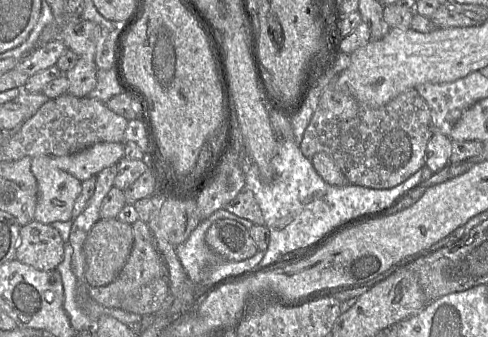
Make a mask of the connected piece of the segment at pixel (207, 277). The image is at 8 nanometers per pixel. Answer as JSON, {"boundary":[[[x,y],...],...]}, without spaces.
{"boundary":[[[219,209],[215,211],[212,215],[210,215],[208,218],[201,221],[199,225],[192,231],[192,233],[190,234],[190,236],[184,243],[175,247],[176,255],[188,279],[191,281],[191,283],[195,287],[198,287],[200,285],[210,284],[224,276],[227,276],[230,274],[236,274],[244,270],[248,270],[254,266],[257,266],[264,257],[265,252],[258,250],[254,256],[246,260],[239,261],[239,262],[231,262],[231,261],[225,260],[219,254],[211,250],[209,246],[206,244],[205,235],[208,229],[210,228],[210,226],[215,221],[220,220],[220,219],[234,220],[240,223],[241,225],[243,225],[244,227],[246,227],[248,230],[254,225],[251,221],[245,218],[238,217],[228,212],[225,209]]]}

